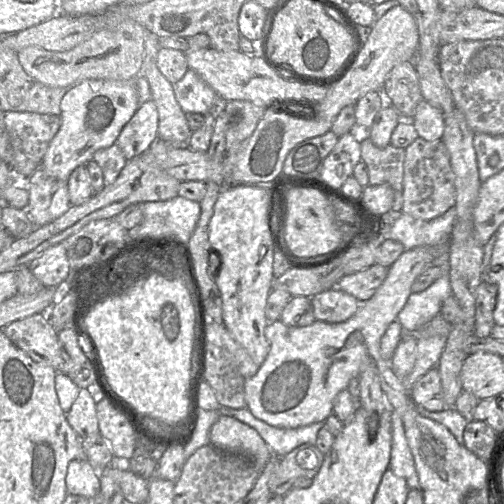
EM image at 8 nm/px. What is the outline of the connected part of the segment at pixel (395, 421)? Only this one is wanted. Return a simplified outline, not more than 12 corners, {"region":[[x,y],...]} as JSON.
{"region":[[392,410],[389,468],[420,489],[401,416]]}

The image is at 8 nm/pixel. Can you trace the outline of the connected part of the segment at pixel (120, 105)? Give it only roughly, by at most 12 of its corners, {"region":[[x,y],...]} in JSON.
{"region":[[135,81],[70,87],[40,163],[67,181],[139,108]]}

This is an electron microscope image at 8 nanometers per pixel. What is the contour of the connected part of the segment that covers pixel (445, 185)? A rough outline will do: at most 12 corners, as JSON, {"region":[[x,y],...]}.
{"region":[[442,140],[404,150],[402,212],[423,220],[456,203]]}

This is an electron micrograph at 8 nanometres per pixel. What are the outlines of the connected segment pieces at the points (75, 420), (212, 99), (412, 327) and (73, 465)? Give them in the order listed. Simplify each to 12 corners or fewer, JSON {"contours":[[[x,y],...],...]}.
{"contours":[[[80,388],[66,419],[81,439],[100,434],[96,403]],[[193,70],[173,84],[182,111],[205,115],[222,107]],[[449,272],[412,293],[397,320],[417,331],[452,295]],[[71,460],[65,482],[70,495],[92,499],[99,471],[88,460]]]}

